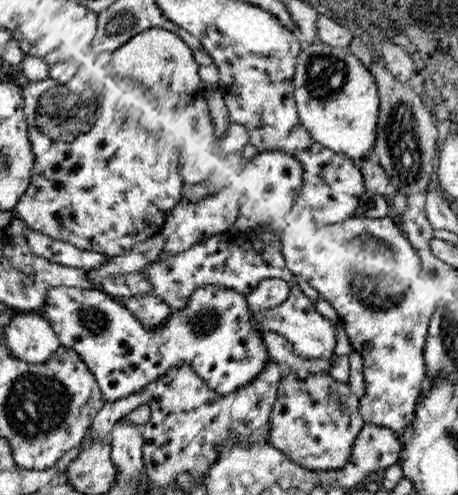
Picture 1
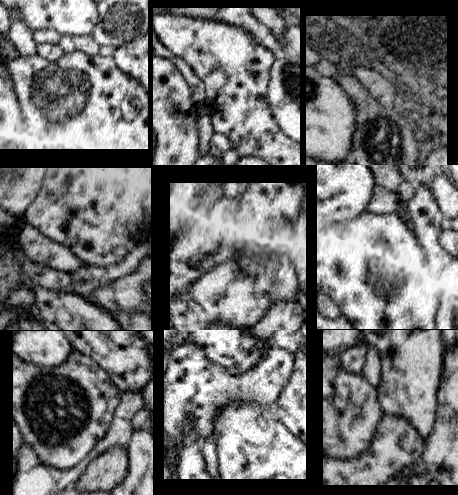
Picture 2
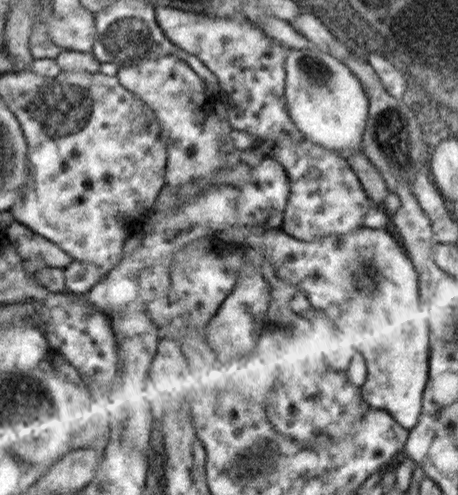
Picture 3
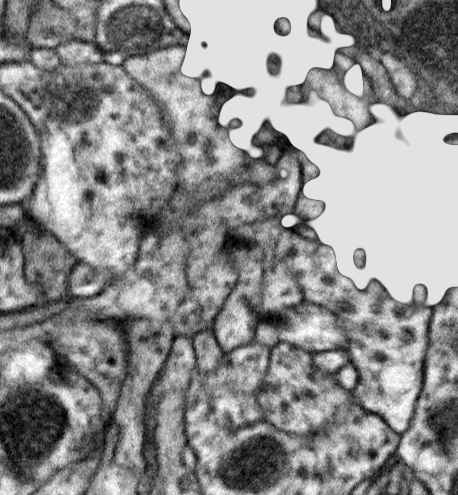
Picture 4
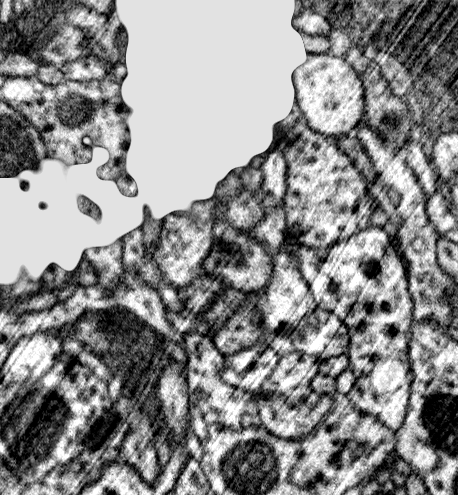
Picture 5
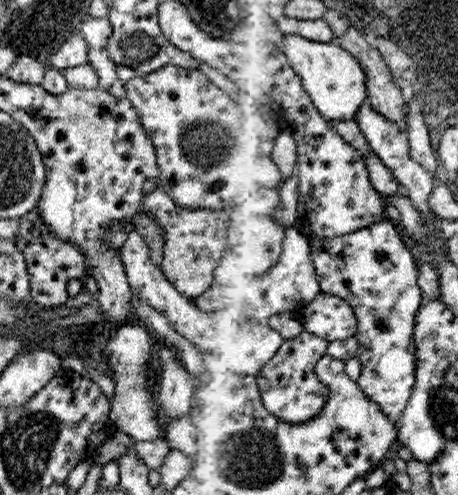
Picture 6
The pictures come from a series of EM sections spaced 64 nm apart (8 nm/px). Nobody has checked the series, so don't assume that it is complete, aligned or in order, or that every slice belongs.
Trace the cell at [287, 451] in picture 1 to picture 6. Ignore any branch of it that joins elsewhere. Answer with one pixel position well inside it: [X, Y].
[289, 387]

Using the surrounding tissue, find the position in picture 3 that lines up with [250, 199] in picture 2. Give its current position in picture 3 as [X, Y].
[243, 189]

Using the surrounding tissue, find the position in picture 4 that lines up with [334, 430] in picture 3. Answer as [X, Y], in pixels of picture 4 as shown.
[330, 430]

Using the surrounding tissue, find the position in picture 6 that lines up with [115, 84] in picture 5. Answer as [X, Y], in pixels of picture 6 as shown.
[113, 91]

